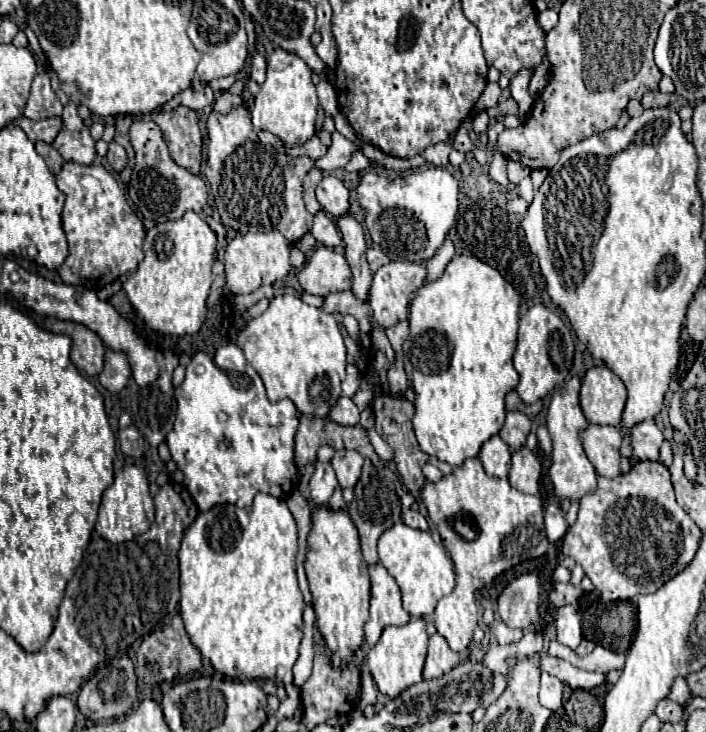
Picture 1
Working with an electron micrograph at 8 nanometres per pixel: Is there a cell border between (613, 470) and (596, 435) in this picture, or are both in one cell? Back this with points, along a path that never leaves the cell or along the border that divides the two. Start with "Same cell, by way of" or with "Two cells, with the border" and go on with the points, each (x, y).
Same cell, by way of (602, 464)

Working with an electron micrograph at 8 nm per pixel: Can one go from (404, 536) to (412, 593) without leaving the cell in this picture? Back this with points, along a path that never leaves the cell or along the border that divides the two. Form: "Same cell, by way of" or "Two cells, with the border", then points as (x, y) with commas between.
Same cell, by way of (415, 557), (415, 583)

